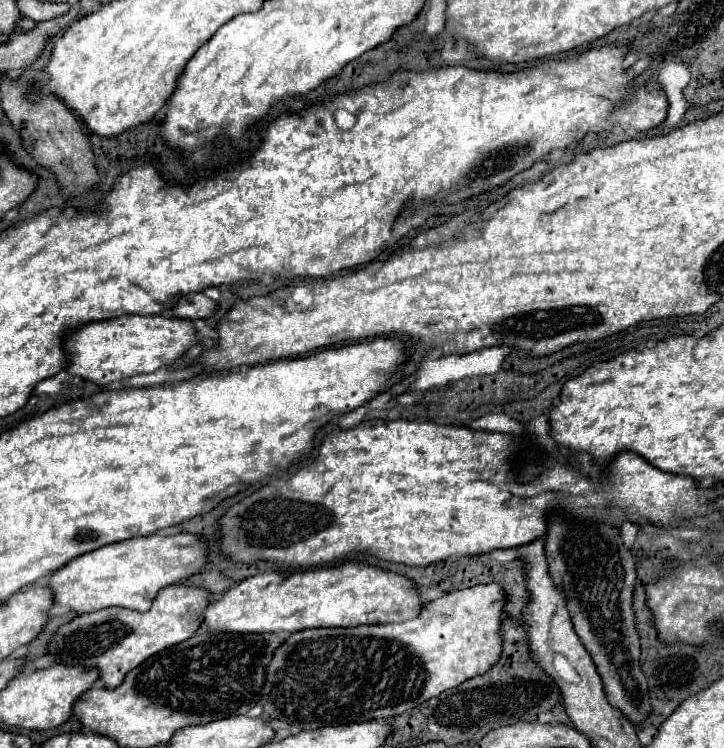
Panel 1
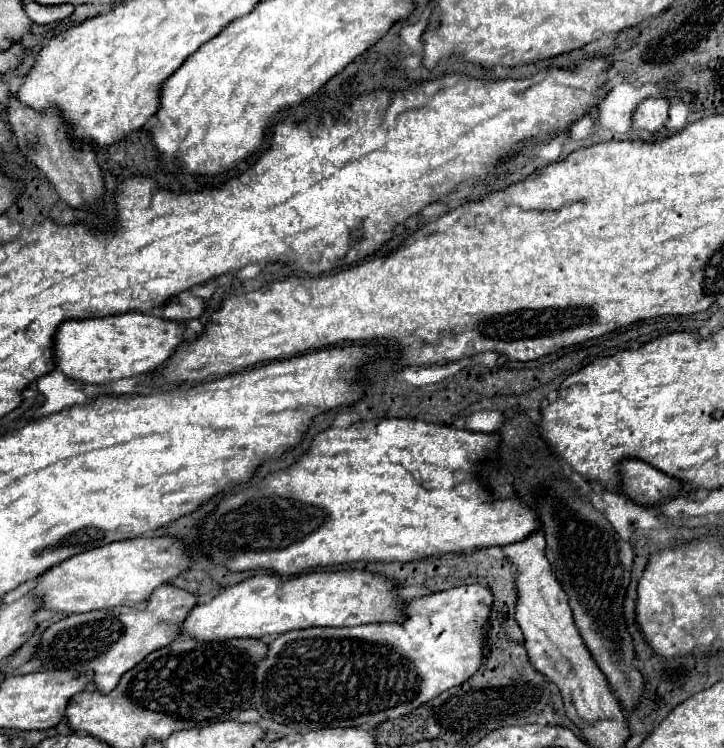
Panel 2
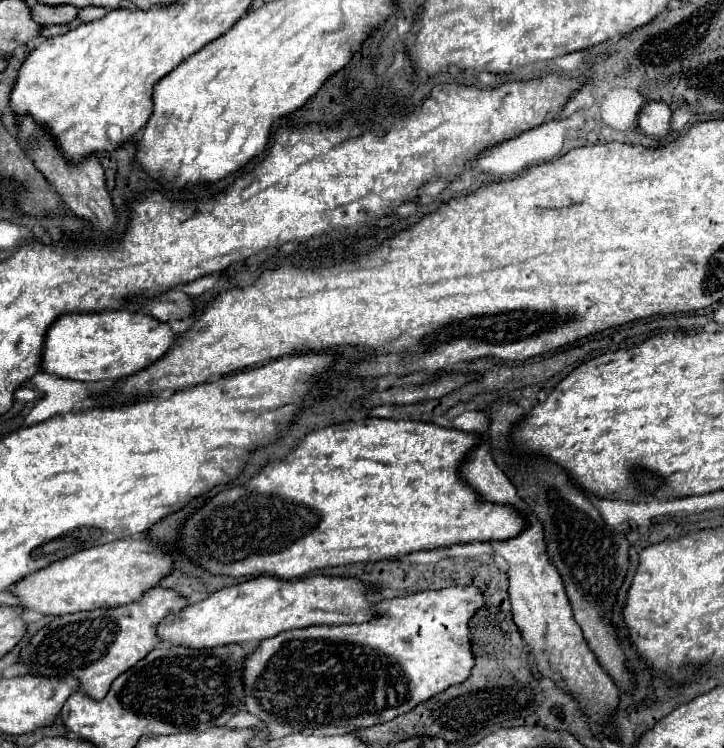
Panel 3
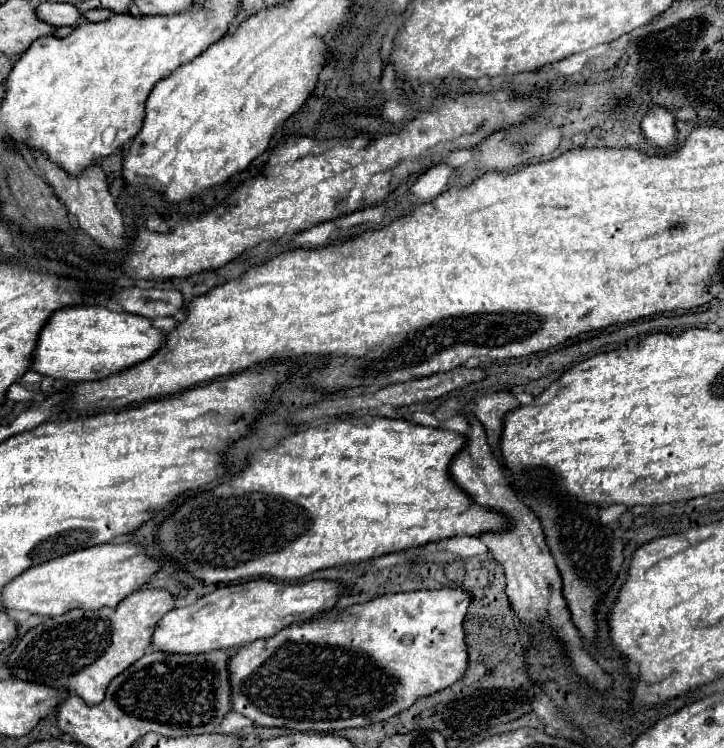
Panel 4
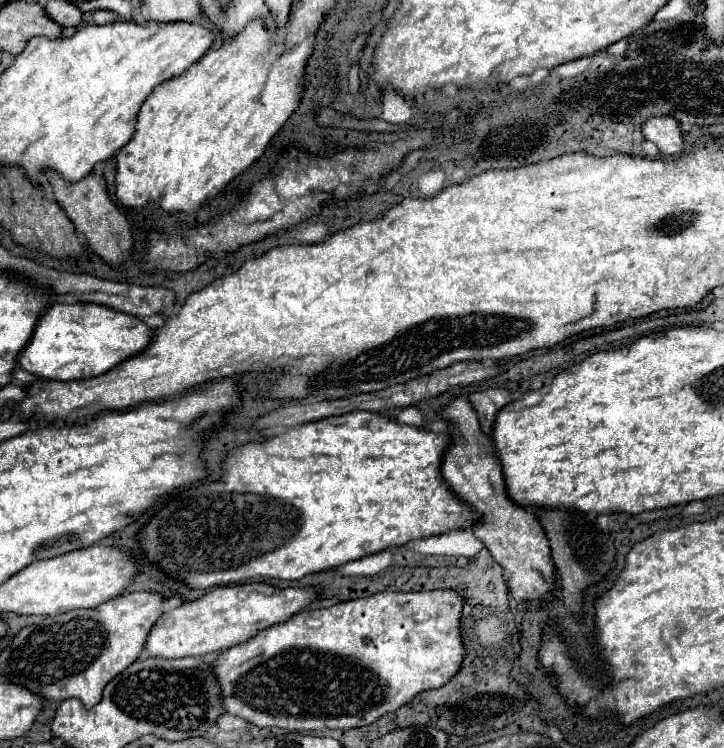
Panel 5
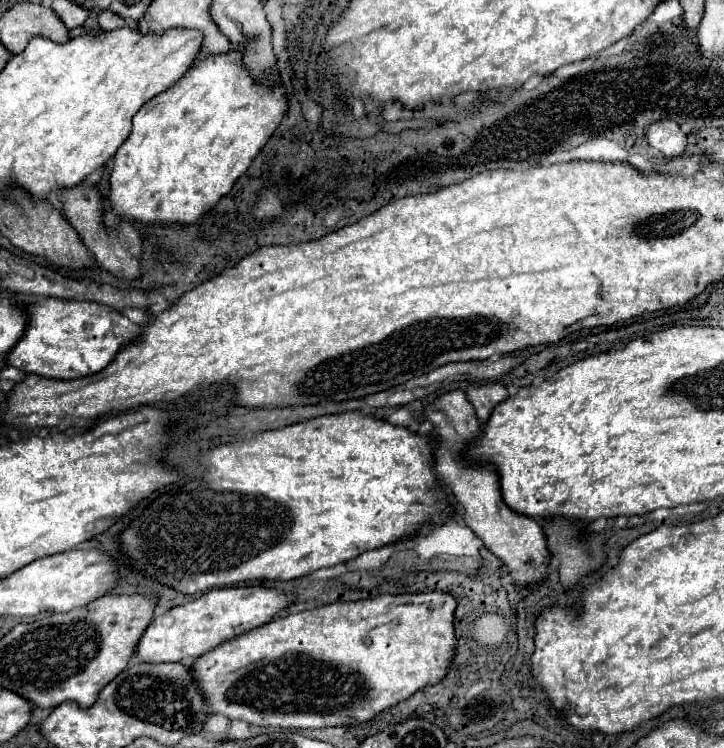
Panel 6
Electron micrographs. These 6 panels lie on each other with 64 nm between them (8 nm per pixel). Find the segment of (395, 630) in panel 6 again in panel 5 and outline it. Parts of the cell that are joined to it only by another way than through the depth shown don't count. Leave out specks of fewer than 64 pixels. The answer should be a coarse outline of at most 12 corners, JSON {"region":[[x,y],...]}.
{"region":[[454,590],[304,610],[210,664],[260,728],[368,726],[464,658]]}

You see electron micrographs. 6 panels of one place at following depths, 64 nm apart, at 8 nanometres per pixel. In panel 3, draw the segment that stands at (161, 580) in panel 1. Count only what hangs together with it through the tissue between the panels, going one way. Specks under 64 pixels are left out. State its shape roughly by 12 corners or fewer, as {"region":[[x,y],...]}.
{"region":[[146,538],[80,550],[12,586],[42,614],[136,602],[172,570]]}

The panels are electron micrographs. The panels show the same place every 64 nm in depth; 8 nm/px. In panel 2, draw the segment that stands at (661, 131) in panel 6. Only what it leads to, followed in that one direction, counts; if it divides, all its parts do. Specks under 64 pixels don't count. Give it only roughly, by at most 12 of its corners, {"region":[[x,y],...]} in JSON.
{"region":[[642,100],[634,126],[656,134],[668,122],[668,100]]}

